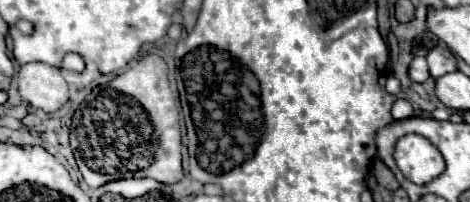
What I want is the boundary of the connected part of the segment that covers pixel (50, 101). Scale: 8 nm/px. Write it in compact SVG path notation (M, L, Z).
M37 61L21 65L17 83L23 101L43 111L57 111L69 99L67 83L61 75L61 69L47 63Z

